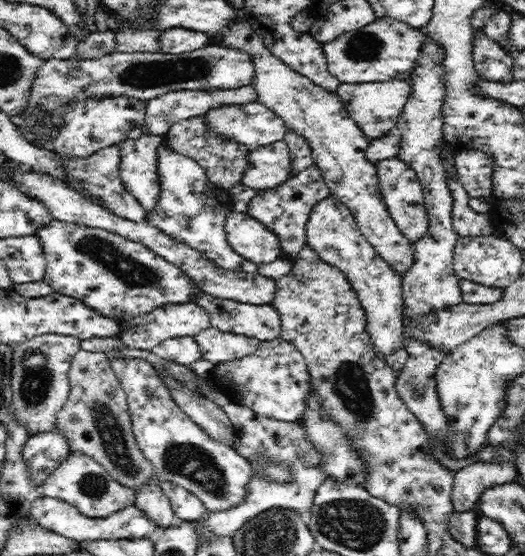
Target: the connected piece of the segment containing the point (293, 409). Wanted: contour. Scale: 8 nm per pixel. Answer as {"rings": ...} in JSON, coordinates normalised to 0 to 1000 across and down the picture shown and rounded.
{"rings":[[[531,606],[501,613],[486,633],[470,640],[413,651],[404,664],[400,685],[436,716],[459,723],[493,746],[564,759],[579,737],[577,723],[590,691],[590,671],[566,624]]]}

